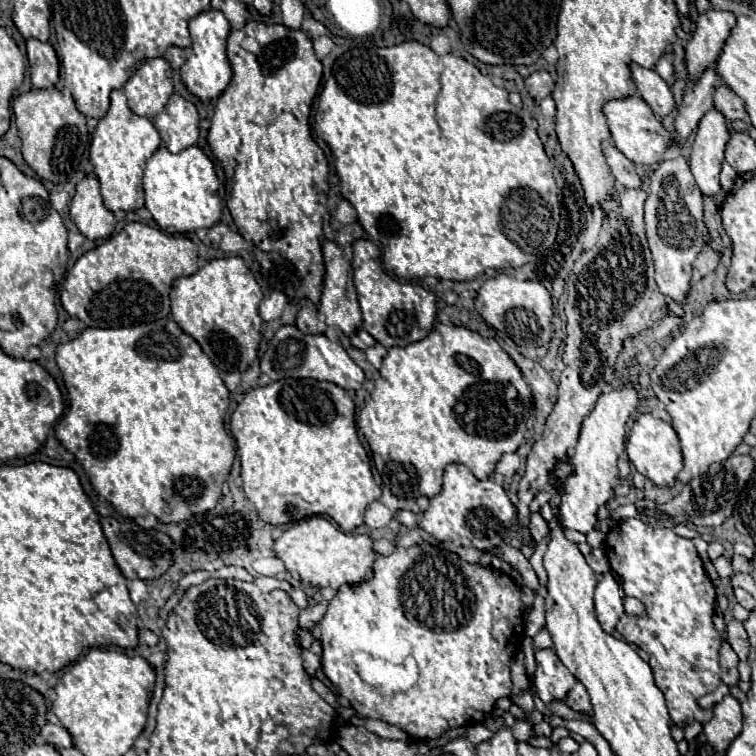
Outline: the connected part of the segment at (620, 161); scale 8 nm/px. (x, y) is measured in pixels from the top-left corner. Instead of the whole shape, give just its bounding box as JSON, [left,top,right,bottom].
[603,142,643,188]

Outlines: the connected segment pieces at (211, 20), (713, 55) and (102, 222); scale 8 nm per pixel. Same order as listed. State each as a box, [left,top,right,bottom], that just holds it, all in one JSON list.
[[181,10,233,102],[685,8,735,82],[71,174,117,240]]

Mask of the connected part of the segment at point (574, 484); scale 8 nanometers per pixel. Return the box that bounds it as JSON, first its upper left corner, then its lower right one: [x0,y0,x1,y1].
[561,382,639,534]

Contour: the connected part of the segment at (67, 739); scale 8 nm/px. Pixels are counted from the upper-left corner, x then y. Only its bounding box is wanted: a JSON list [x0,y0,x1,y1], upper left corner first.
[41,724,73,748]

